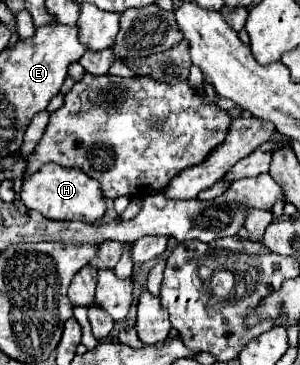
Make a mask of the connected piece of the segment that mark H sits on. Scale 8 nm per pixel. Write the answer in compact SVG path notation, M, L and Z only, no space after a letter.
M48 163L48 165L40 167L36 173L32 173L28 179L24 179L20 197L28 209L38 211L46 219L52 219L52 221L94 223L106 211L104 195L100 191L100 183L96 179L88 177L80 169L64 169L64 167L58 167L56 163Z

